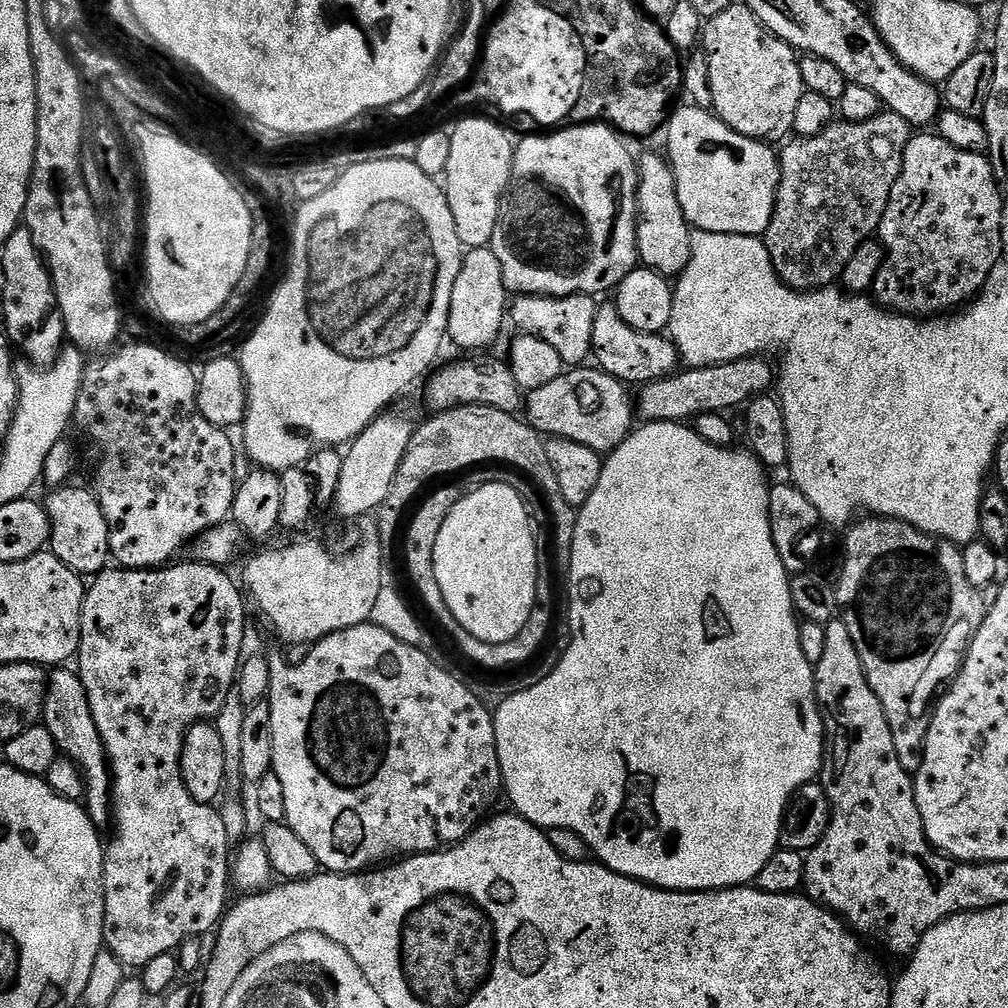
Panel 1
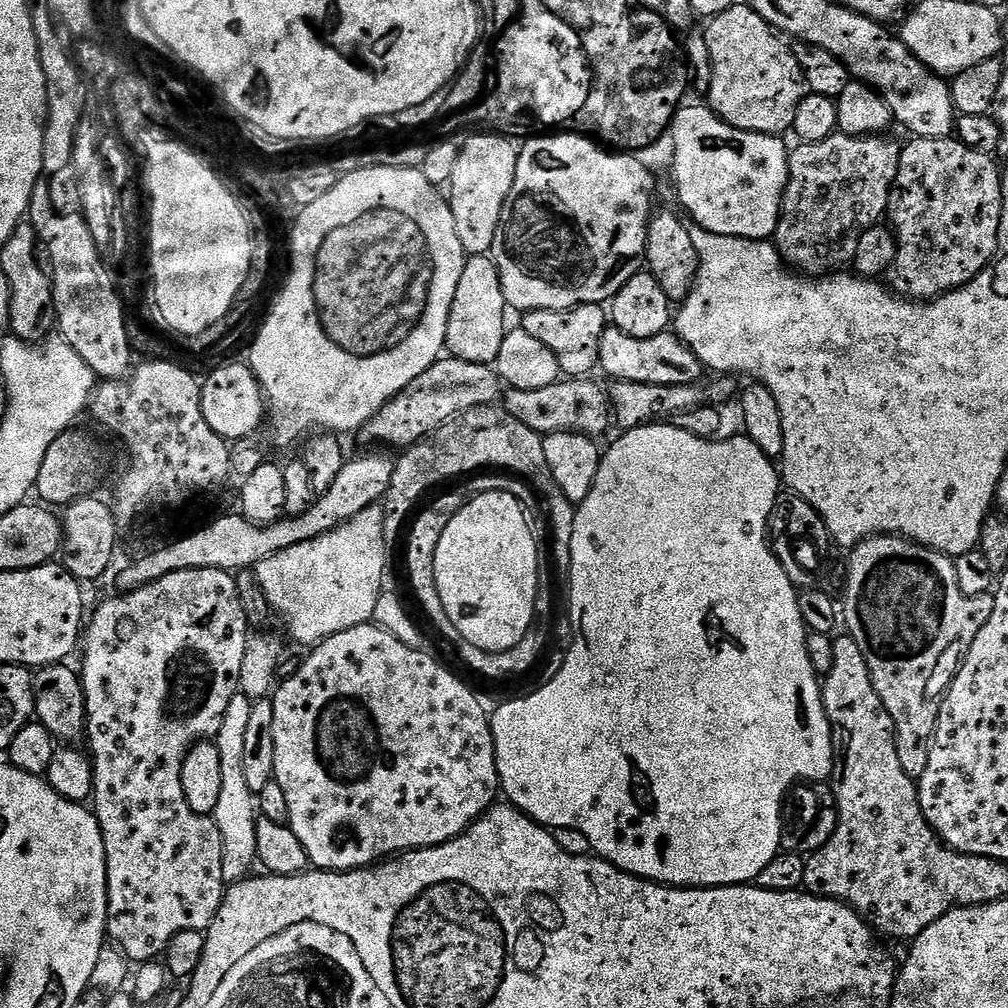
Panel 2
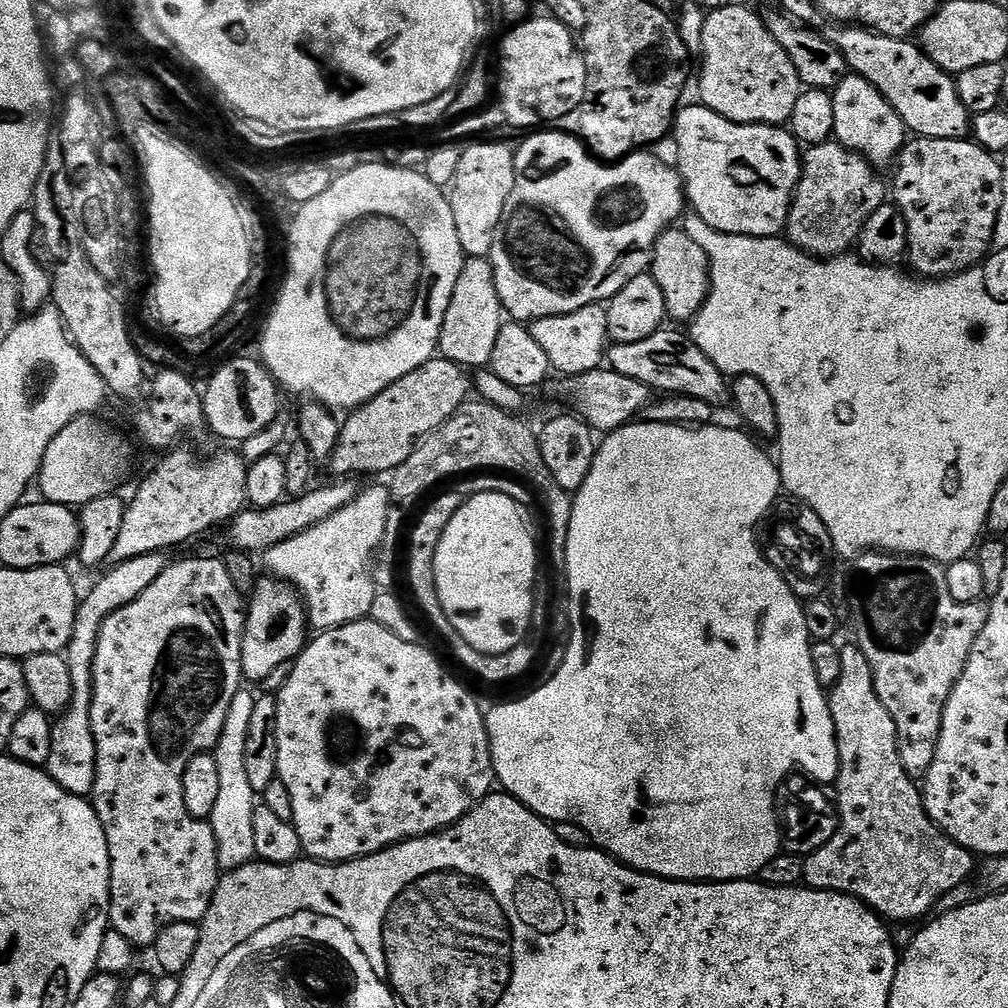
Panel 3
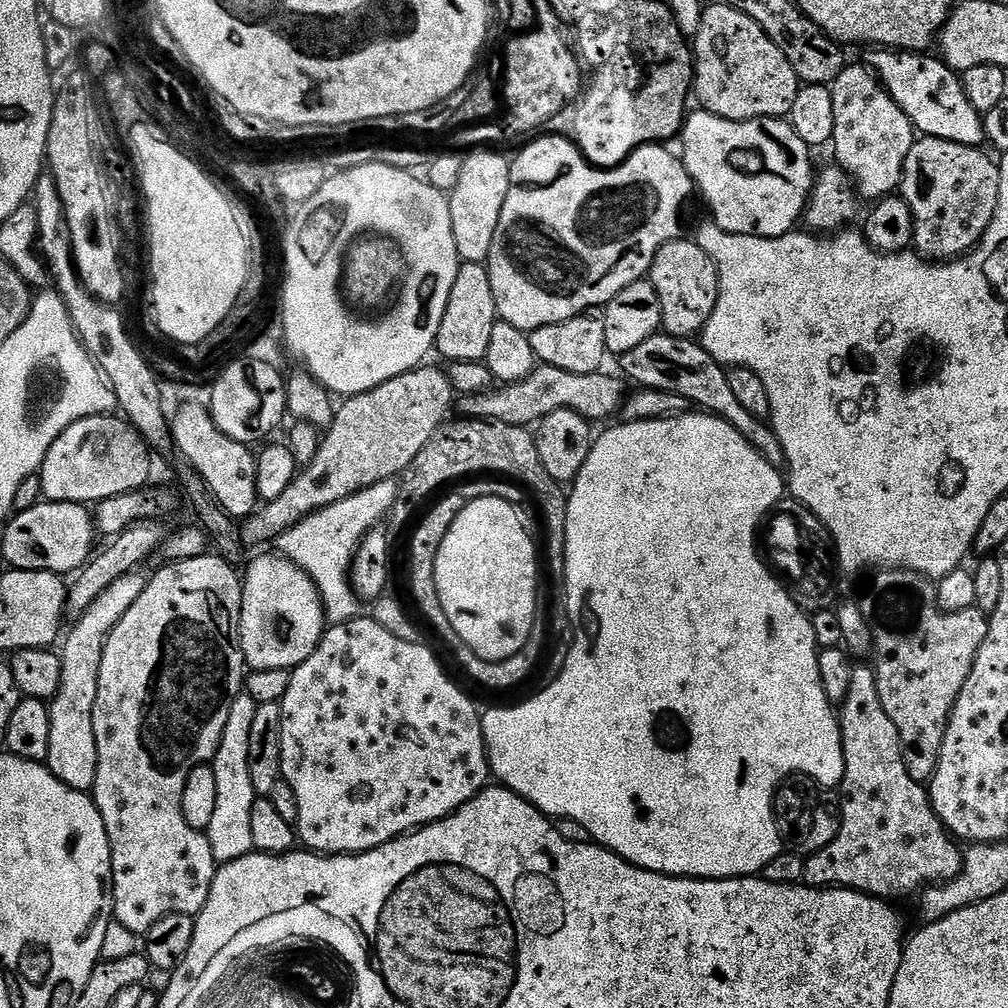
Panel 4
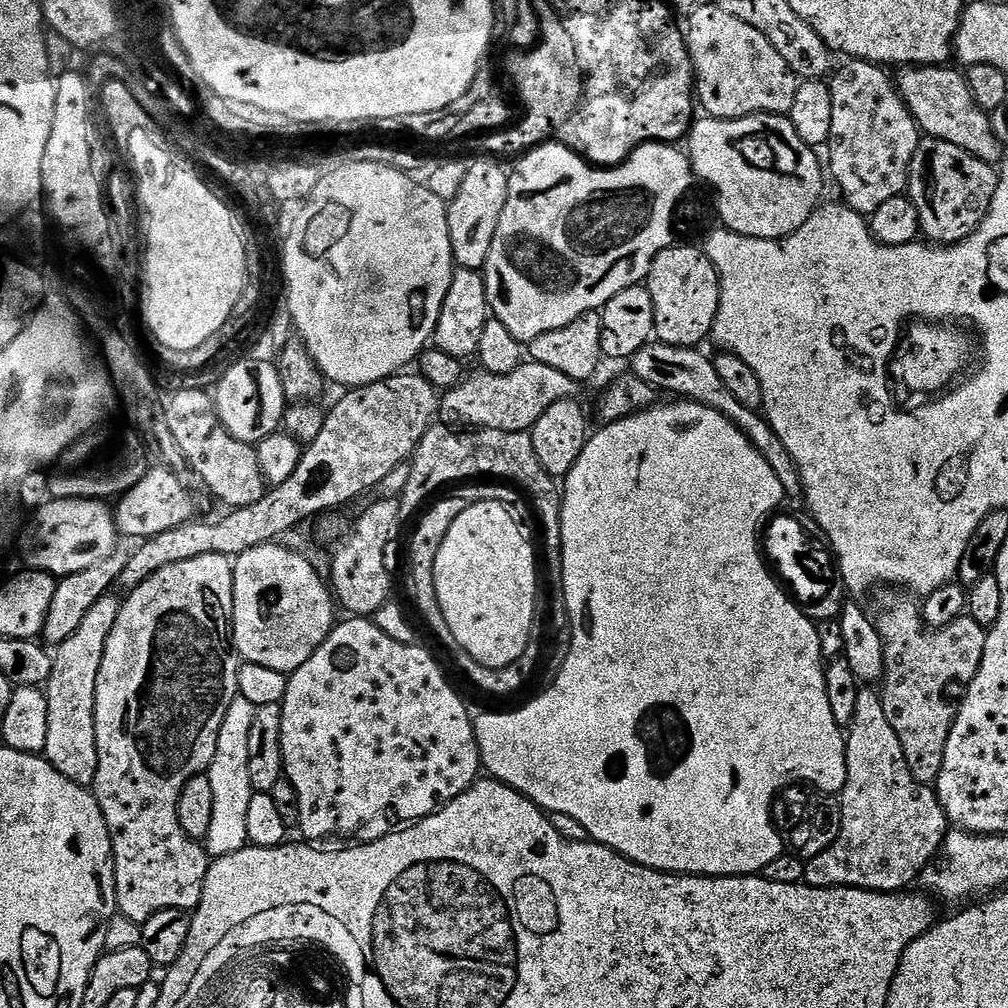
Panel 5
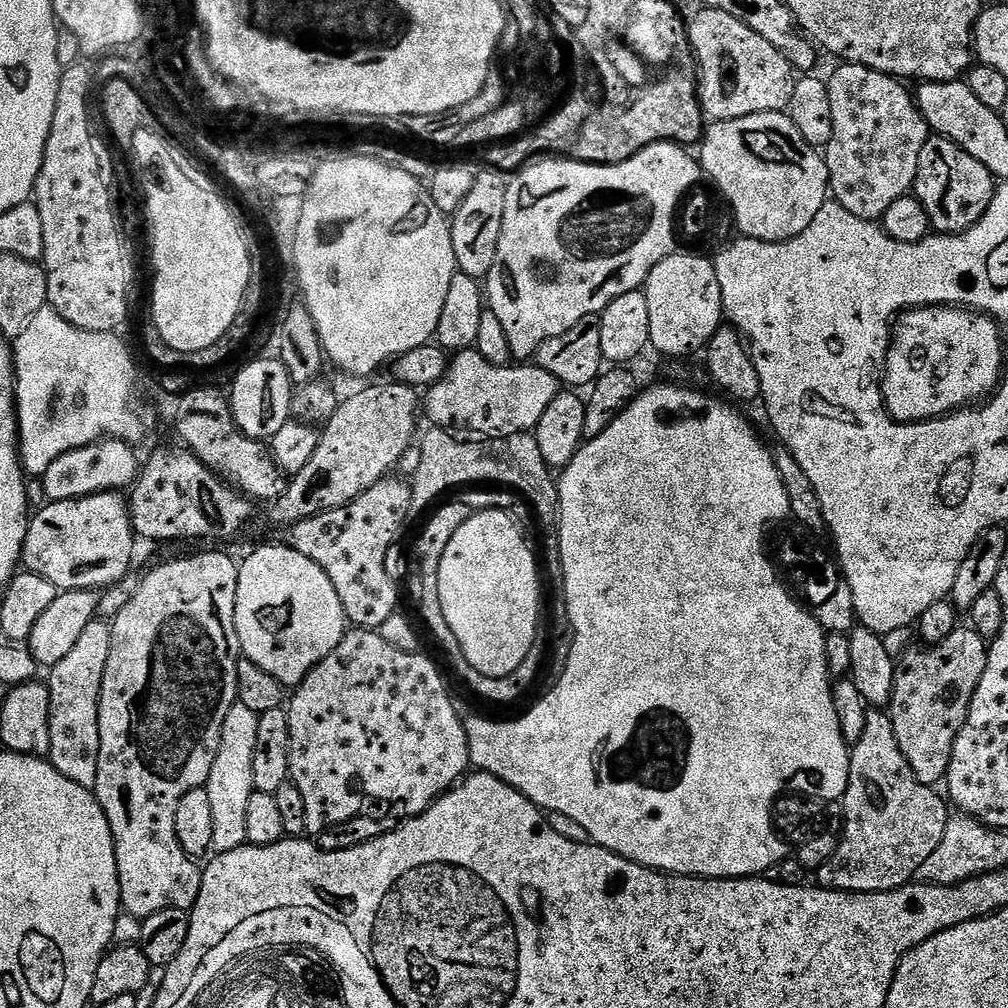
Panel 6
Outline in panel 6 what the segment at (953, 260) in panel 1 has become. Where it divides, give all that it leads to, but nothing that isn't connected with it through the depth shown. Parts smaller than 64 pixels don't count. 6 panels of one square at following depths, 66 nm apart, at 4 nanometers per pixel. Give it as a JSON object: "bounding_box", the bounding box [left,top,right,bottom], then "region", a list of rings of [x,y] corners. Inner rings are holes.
{"bounding_box":[914,135,997,234],"region":[[[929,135],[918,157],[914,195],[920,199],[922,206],[926,206],[926,214],[937,233],[955,234],[973,228],[982,214],[986,214],[997,187],[996,177],[986,170],[986,166],[982,166],[982,162],[978,162],[978,158],[970,158],[966,150],[945,136]]]}

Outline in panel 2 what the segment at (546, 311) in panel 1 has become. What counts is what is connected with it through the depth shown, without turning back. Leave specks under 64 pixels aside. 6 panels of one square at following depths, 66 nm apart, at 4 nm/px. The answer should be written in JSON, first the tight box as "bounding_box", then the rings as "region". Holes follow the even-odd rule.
{"bounding_box":[518,304,610,378],"region":[[[583,304],[570,310],[534,310],[519,317],[518,326],[538,342],[544,343],[558,358],[561,373],[568,378],[588,378],[600,362],[600,342],[610,320],[599,304]]]}

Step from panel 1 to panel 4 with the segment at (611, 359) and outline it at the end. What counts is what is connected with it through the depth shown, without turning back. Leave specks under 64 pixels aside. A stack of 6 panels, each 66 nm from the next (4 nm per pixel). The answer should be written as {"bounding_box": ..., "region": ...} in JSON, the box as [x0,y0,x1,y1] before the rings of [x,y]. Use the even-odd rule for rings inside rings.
{"bounding_box":[618,334,785,469],"region":[[[657,334],[646,338],[646,342],[641,342],[639,346],[634,346],[634,350],[630,350],[624,356],[619,357],[618,364],[624,367],[625,373],[623,372],[623,375],[629,381],[632,379],[636,383],[634,385],[639,386],[641,389],[666,391],[670,394],[681,395],[682,398],[688,399],[690,404],[697,409],[713,416],[720,416],[726,422],[730,422],[734,426],[734,430],[738,430],[738,434],[742,434],[742,438],[746,438],[746,442],[750,442],[750,446],[754,446],[754,450],[758,450],[758,454],[762,454],[762,458],[766,458],[766,462],[770,462],[770,466],[779,469],[785,467],[782,442],[778,442],[778,434],[774,434],[771,423],[765,422],[761,417],[750,414],[750,410],[745,410],[738,403],[737,396],[730,390],[730,382],[728,381],[728,372],[725,365],[719,364],[704,349],[703,343],[697,342],[695,339],[683,340],[677,336]]]}

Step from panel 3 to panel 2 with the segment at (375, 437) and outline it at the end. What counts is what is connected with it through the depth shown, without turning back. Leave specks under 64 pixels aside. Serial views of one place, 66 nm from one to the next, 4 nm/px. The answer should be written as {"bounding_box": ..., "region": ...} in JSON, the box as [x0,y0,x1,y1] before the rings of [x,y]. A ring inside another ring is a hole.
{"bounding_box":[362,358,502,450],"region":[[[441,358],[435,360],[422,374],[418,374],[418,378],[414,378],[414,382],[410,382],[393,400],[375,412],[364,425],[362,435],[372,443],[369,445],[403,450],[418,443],[434,429],[442,427],[447,420],[453,420],[471,408],[495,405],[501,396],[502,381],[493,365]]]}

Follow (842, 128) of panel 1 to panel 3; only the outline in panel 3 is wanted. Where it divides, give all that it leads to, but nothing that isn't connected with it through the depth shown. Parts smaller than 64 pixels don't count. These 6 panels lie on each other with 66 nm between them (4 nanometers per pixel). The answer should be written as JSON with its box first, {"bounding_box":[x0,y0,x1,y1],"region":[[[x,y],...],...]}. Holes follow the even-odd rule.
{"bounding_box":[788,143,886,258],"region":[[[838,143],[811,145],[803,153],[800,181],[788,211],[788,243],[817,258],[845,255],[859,241],[866,218],[886,202],[886,180],[884,184],[880,176],[864,157]]]}

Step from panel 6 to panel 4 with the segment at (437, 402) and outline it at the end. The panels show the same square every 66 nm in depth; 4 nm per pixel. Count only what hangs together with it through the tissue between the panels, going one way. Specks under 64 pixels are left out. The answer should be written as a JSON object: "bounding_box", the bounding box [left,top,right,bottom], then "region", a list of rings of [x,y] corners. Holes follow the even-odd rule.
{"bounding_box":[458,364,626,428],"region":[[[540,364],[536,371],[531,372],[522,382],[479,392],[477,396],[463,397],[459,401],[458,408],[464,411],[461,413],[465,417],[474,420],[490,420],[493,424],[509,424],[519,428],[539,425],[541,420],[554,414],[554,410],[574,410],[589,422],[608,420],[621,411],[626,391],[624,392],[625,381],[619,375],[618,377],[604,375],[603,371],[570,374],[570,370],[558,370],[549,364]]]}

